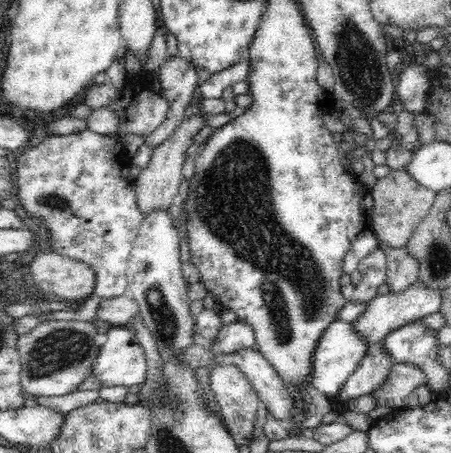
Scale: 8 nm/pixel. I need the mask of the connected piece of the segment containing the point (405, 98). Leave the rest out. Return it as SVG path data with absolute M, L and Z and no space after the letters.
M410 62L409 66L400 74L396 88L396 97L404 105L405 111L420 114L424 112L429 93L429 72L431 69L417 62Z

